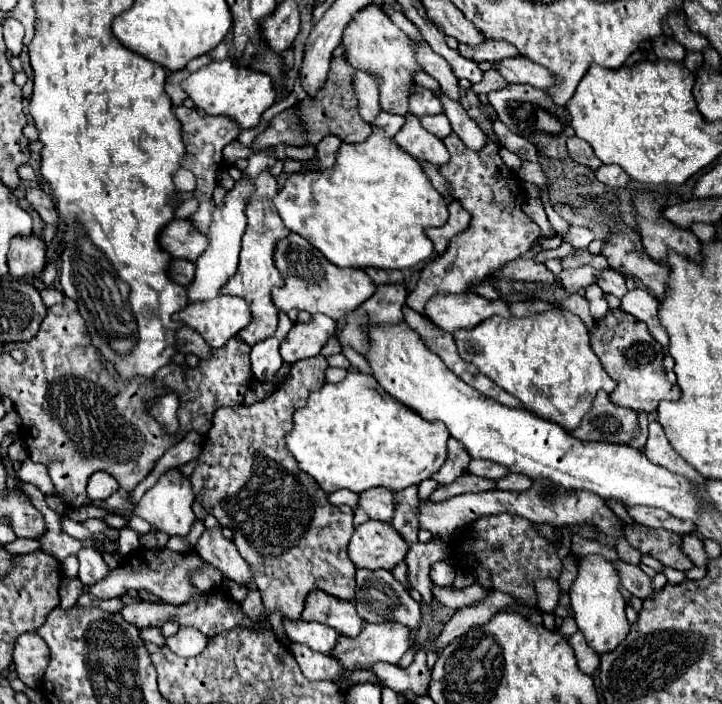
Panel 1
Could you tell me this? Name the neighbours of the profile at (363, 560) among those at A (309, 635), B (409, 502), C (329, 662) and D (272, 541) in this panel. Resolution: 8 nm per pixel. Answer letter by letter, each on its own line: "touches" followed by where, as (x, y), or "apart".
A: apart
B: touches (400, 534)
C: apart
D: touches (347, 550)

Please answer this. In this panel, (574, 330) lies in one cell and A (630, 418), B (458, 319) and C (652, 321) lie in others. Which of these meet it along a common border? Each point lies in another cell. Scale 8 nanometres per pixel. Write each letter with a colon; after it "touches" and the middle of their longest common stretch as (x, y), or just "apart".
A: touches (590, 408)
B: touches (483, 321)
C: apart

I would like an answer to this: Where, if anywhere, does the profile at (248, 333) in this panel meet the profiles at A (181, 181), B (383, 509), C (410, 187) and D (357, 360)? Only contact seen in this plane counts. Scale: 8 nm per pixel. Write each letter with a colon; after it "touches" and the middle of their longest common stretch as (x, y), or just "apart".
A: apart
B: apart
C: touches (278, 212)
D: apart

